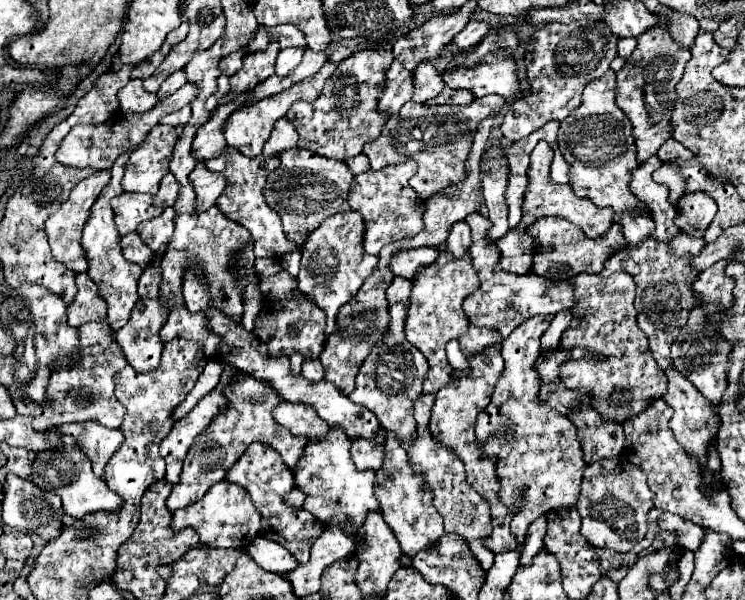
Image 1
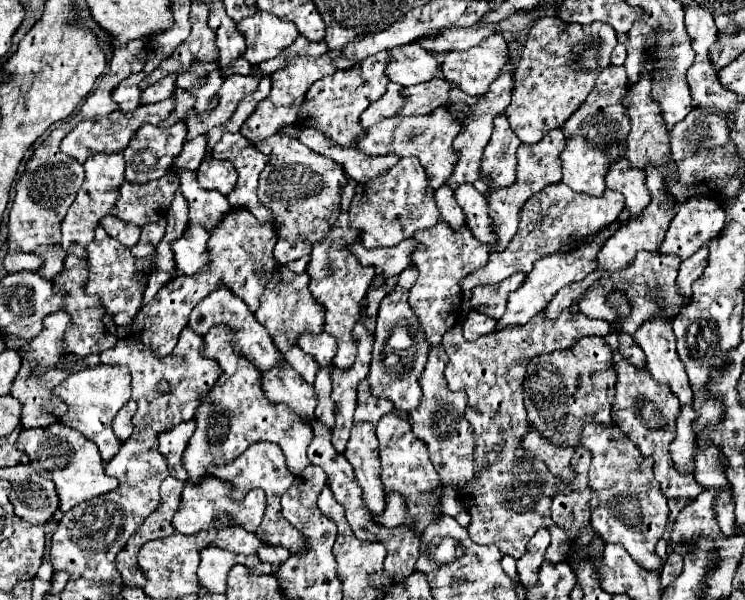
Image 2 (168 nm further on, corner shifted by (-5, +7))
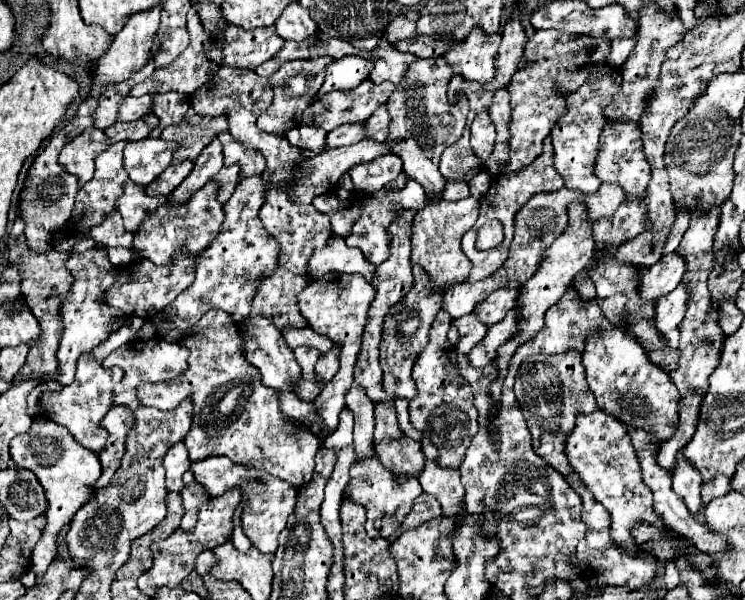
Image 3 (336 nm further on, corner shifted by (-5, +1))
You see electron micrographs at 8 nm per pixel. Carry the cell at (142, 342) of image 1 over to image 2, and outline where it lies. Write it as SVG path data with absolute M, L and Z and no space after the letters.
M234 207L234 215L230 215L230 219L222 219L222 223L218 223L218 227L214 227L210 235L208 265L202 271L194 273L192 277L178 275L168 285L164 285L156 293L156 297L146 307L142 307L134 317L132 335L148 343L156 355L168 355L176 347L180 331L188 325L190 311L206 295L210 295L210 291L216 291L218 287L228 287L254 313L258 309L264 285L266 281L270 281L270 275L276 267L276 261L272 257L274 243L276 243L276 231L272 225L258 223L254 215L242 211L242 207Z

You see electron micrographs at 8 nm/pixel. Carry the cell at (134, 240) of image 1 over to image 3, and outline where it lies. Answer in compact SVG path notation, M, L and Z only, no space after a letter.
M118 211L110 213L110 217L106 217L106 221L102 225L94 227L92 237L96 243L102 243L106 247L132 249L132 245L134 245L134 233L130 233L122 227L122 217Z

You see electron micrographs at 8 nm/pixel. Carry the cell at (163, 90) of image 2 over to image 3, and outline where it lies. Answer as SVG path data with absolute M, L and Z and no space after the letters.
M152 95L126 97L126 101L122 101L122 105L120 105L118 121L136 121L136 119L148 115L152 105L154 105L154 97Z

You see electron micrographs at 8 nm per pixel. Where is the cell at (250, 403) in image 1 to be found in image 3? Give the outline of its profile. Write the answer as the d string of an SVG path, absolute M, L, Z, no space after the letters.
M210 309L194 329L182 335L180 343L190 349L186 373L170 381L138 385L138 399L142 405L156 409L176 407L174 397L192 399L194 419L184 437L190 461L198 463L206 457L222 455L240 465L266 469L294 487L308 483L314 471L314 455L320 447L318 437L280 411L278 395L262 385L258 369L246 361L244 341L234 319L220 309Z

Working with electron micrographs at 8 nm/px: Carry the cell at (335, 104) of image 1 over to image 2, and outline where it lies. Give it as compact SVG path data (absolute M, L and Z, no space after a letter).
M386 51L376 53L368 59L364 59L362 63L358 63L350 71L336 71L334 75L314 83L310 87L310 91L306 93L306 99L300 107L298 123L304 127L316 127L316 129L324 131L326 137L334 139L342 147L354 147L358 135L362 133L362 125L358 119L360 113L366 111L366 107L370 103L374 103L378 97L382 97L390 83L384 73L384 69L388 65L388 55L390 53L386 53Z

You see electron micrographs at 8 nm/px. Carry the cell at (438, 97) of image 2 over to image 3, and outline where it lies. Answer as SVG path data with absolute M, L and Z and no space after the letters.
M380 105L374 111L374 117L370 117L366 123L366 137L374 139L374 141L384 141L388 137L388 129L390 129L388 105Z

